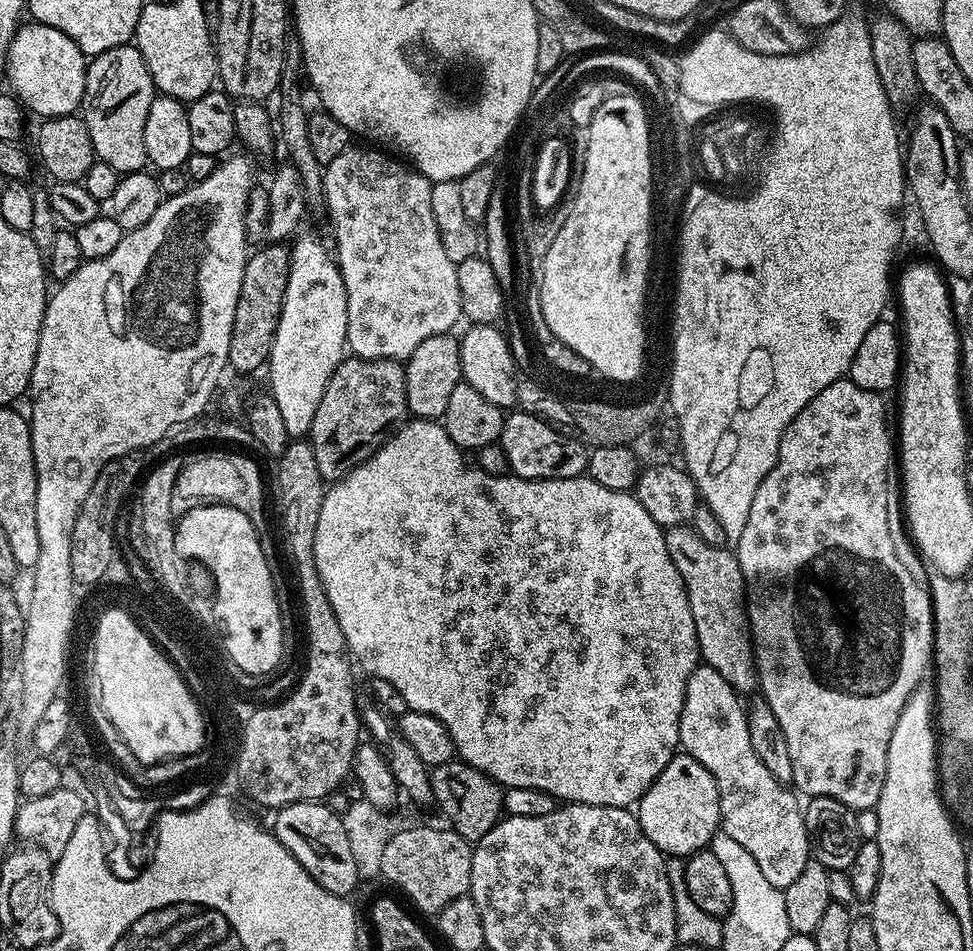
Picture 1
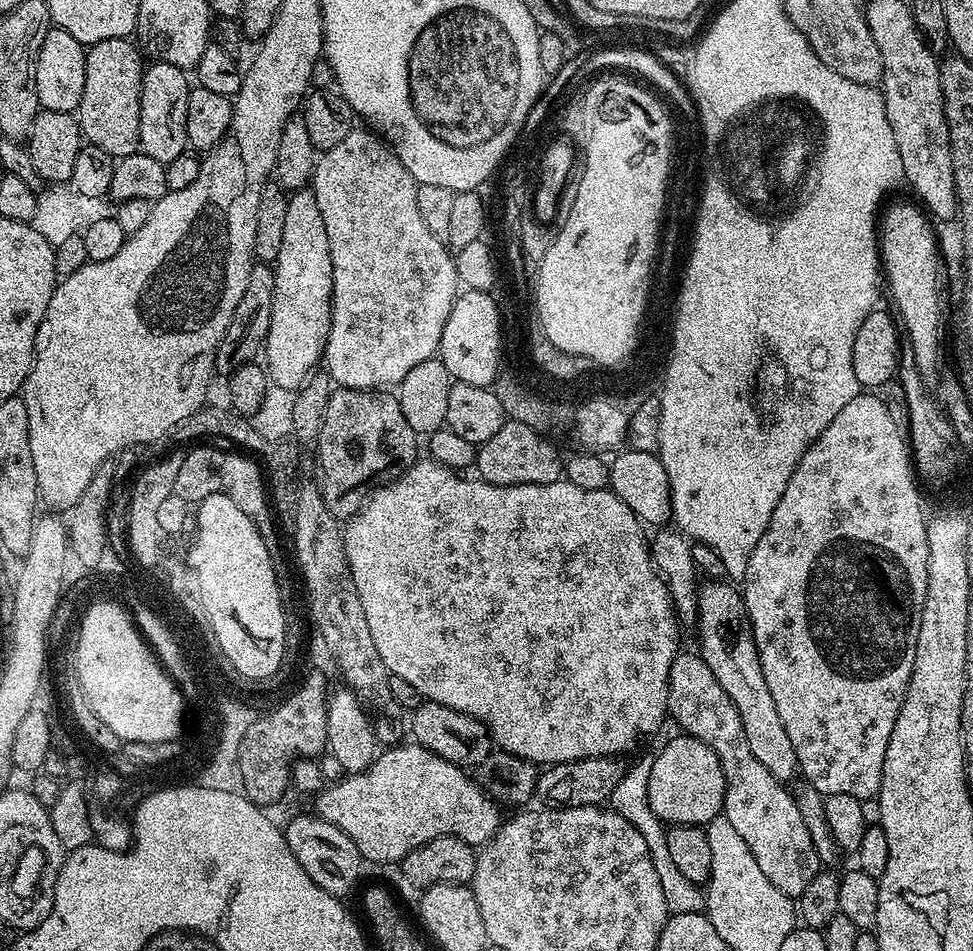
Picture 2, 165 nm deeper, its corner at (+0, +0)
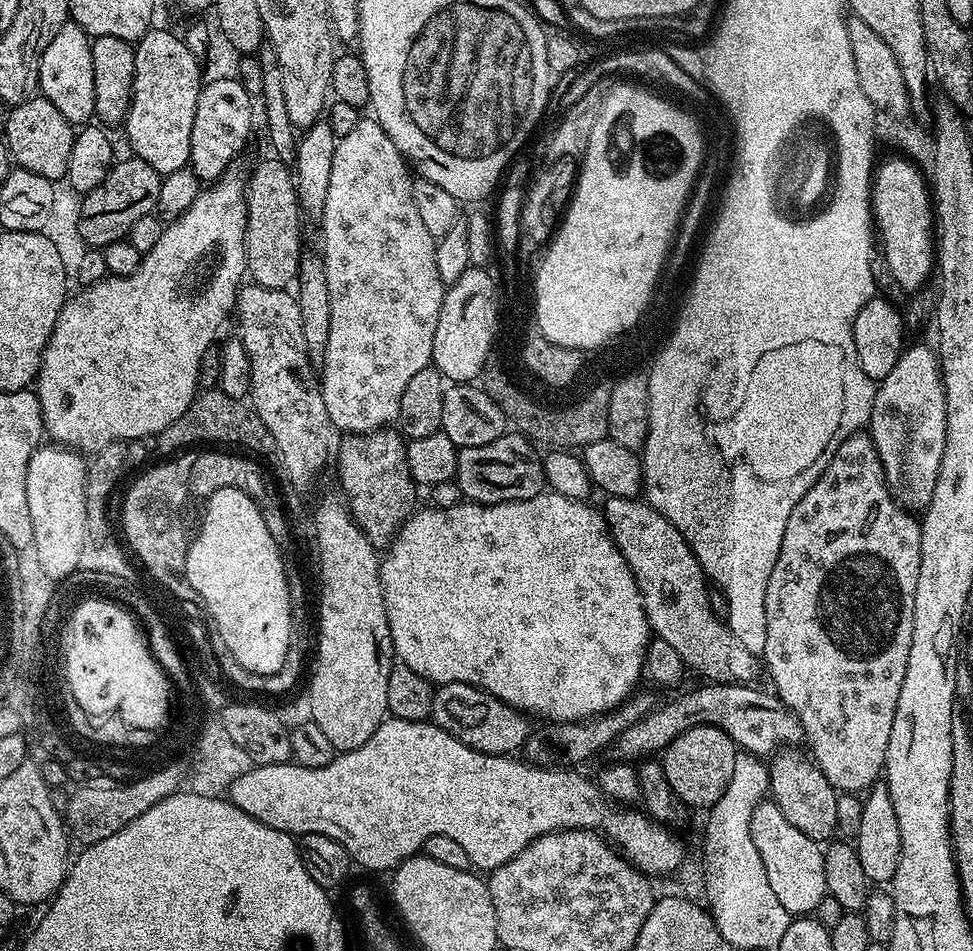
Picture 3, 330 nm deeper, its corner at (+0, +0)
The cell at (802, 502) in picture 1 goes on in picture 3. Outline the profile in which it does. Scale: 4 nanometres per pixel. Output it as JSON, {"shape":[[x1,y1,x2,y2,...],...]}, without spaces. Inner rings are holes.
{"shape":[[871,435,847,436,842,446,838,446,838,450,832,455,828,467,816,479,816,485,801,498,798,506,794,506,786,522,786,534,782,534,778,562,774,562,774,570,766,586,766,646,762,653,763,667,764,664,768,667,768,676,772,679,771,687,775,695,796,715,803,739,808,739,807,751,811,759,815,760,822,774,826,774,832,787,844,794,860,794,877,783,894,740,892,728,897,727,898,694,902,694,902,678,906,678,906,662,910,658,910,642,914,634,914,594,920,569,920,520,912,516,915,515,905,511,892,495]]}

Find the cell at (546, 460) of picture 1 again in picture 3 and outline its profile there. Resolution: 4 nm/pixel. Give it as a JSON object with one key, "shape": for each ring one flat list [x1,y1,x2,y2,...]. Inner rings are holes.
{"shape":[[505,434,502,438,498,438,494,442,490,442,486,446,474,446,473,448,462,448,458,451,458,466,456,467,456,479,455,483,459,484,462,492,463,492,463,499,468,502,475,502,477,504,501,504,502,502,510,502,511,500,529,500,530,498,534,498,535,496,539,496,541,492,545,491,546,488,546,481,544,479,544,466,542,463,542,456,541,453,536,453,534,449,532,449,532,446,534,446,533,441,529,439,527,436,523,434]]}

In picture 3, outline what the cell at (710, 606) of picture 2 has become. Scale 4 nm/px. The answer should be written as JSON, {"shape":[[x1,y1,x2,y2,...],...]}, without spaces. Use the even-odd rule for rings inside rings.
{"shape":[[796,746,781,747,771,757,768,764,768,787,771,799,775,800,778,810,782,810,784,815,783,823,785,825,789,824,789,826,787,825,789,829,797,828,795,831,799,835,807,836,813,842,819,842,819,840,824,839,824,841,827,841,832,838,827,838,827,836,837,835,838,832,836,827,836,819,838,818,837,789,832,787,832,784,826,778,826,774,822,774,822,770,818,767,815,760,809,758,803,751,800,753,798,749,792,747]]}

